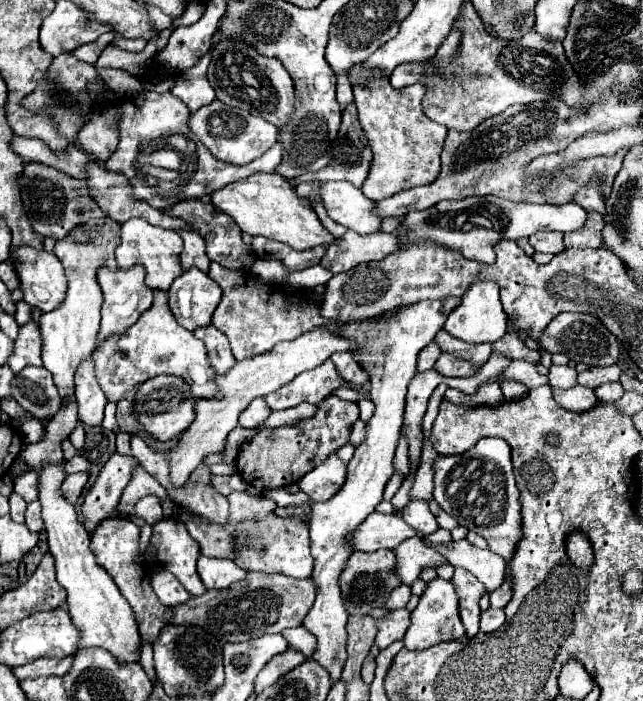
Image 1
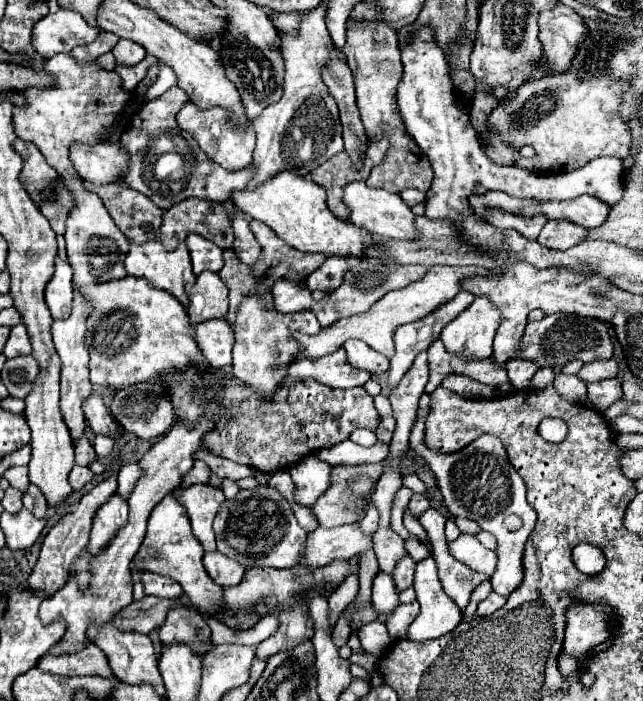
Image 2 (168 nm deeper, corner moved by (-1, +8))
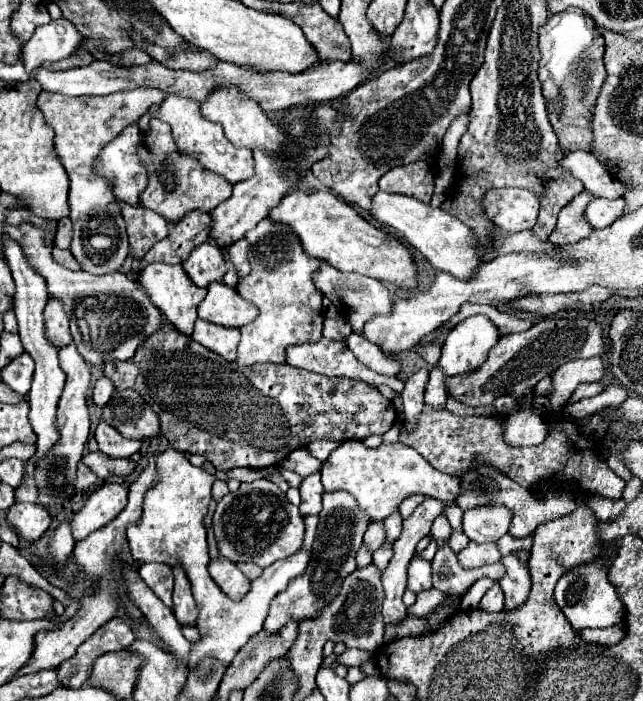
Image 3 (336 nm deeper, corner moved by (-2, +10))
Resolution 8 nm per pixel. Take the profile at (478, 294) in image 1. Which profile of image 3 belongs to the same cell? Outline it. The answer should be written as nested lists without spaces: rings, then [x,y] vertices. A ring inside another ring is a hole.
[[[482,314],[470,316],[466,320],[462,320],[460,324],[456,324],[448,332],[448,336],[444,340],[444,346],[442,346],[442,356],[438,360],[438,366],[444,368],[446,376],[472,372],[472,368],[478,368],[486,360],[488,350],[498,342],[498,338],[500,338],[500,330],[488,316],[482,316]]]

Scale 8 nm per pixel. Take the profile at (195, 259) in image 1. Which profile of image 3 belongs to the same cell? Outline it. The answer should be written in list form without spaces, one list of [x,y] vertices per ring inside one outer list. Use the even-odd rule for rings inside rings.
[[[204,242],[196,246],[182,262],[182,266],[198,286],[208,286],[210,280],[222,280],[226,272],[224,258],[214,242]]]

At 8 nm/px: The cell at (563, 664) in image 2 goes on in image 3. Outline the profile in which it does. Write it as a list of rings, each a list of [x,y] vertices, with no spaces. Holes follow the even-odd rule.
[[[616,624],[616,626],[610,626],[610,628],[582,630],[580,632],[580,638],[584,642],[596,642],[596,644],[604,646],[614,646],[614,644],[622,642],[624,636],[626,636],[626,632],[624,632],[624,626],[622,624]]]

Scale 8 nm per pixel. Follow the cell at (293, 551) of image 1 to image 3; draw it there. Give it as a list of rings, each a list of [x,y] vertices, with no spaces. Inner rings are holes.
[[[260,478],[240,484],[236,492],[228,492],[222,500],[218,500],[214,512],[214,538],[220,556],[236,564],[254,562],[268,568],[302,546],[304,522],[298,506],[294,506],[276,484]]]

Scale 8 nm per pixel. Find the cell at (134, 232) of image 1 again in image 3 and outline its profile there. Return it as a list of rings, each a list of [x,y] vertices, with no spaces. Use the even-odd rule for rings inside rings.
[[[152,262],[148,266],[144,266],[140,272],[132,274],[138,284],[144,288],[144,292],[148,294],[148,298],[164,312],[164,316],[168,316],[168,320],[176,326],[176,330],[180,330],[182,334],[192,334],[194,328],[194,320],[198,318],[196,308],[202,302],[202,298],[206,296],[206,288],[196,286],[190,276],[184,272],[182,264],[166,264],[166,262]]]

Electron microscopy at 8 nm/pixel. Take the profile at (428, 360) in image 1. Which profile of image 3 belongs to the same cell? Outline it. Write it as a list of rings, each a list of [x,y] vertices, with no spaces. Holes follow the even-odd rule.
[[[392,512],[388,518],[384,518],[384,530],[386,530],[386,542],[394,544],[396,536],[400,536],[400,524],[402,524],[402,516],[400,512]]]

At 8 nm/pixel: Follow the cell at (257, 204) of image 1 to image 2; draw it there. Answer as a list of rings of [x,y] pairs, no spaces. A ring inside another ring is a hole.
[[[281,172],[275,178],[267,180],[253,192],[233,192],[231,200],[235,206],[247,216],[265,222],[279,238],[283,238],[289,246],[309,252],[309,254],[325,254],[325,256],[343,256],[343,258],[363,258],[363,250],[371,246],[373,236],[367,230],[359,230],[349,220],[339,220],[327,210],[323,188],[317,186],[309,178],[295,176],[293,172]]]

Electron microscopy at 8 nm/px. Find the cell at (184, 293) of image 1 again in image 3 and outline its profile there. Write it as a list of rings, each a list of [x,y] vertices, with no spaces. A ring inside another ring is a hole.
[[[212,282],[206,298],[198,306],[198,318],[228,328],[240,328],[256,316],[256,308],[242,300],[234,288],[228,288],[222,282]]]

